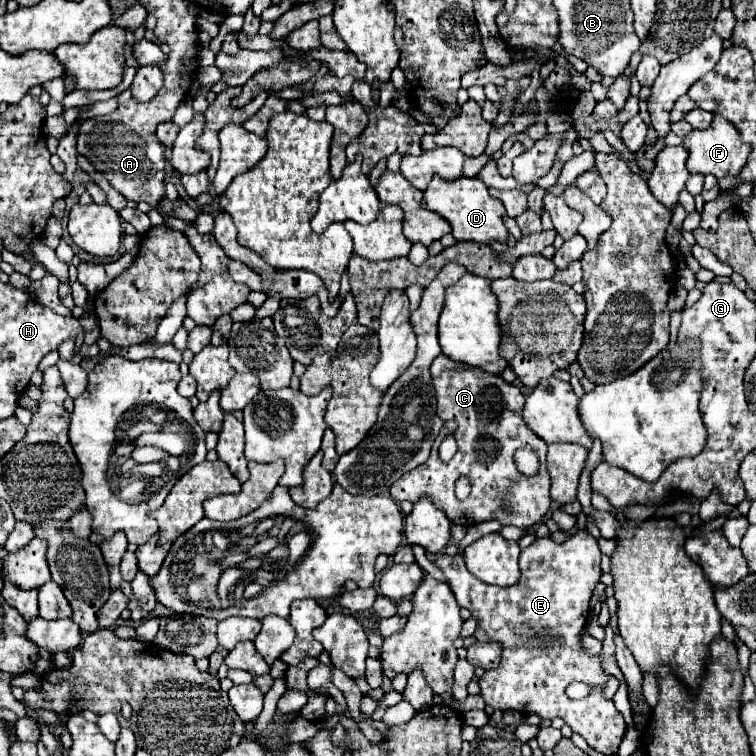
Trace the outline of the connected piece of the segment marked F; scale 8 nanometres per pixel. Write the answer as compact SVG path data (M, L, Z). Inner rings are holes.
M715 116L711 128L707 130L693 130L685 140L683 146L689 150L689 158L687 158L687 170L691 174L713 174L717 178L725 178L725 176L737 176L743 166L747 164L751 146L745 144L741 140L739 130L733 126L733 122L729 122L723 116Z

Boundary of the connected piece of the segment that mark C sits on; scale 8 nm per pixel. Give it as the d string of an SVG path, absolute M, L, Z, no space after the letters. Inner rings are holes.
M445 354L433 360L429 372L437 392L437 416L443 422L455 422L457 428L453 432L449 428L441 430L441 434L435 438L429 460L419 468L405 472L389 488L391 496L399 502L415 502L419 496L431 496L431 500L435 500L435 506L447 514L449 522L459 526L473 526L493 518L497 518L501 524L519 528L537 524L547 514L551 504L551 480L545 468L547 444L523 422L523 392L497 374L455 362ZM447 436L453 436L457 440L457 454L451 462L441 462L439 444ZM525 446L535 450L539 456L539 470L533 476L521 474L515 464L515 452ZM463 474L471 480L471 494L465 500L459 500L455 496L455 480Z

